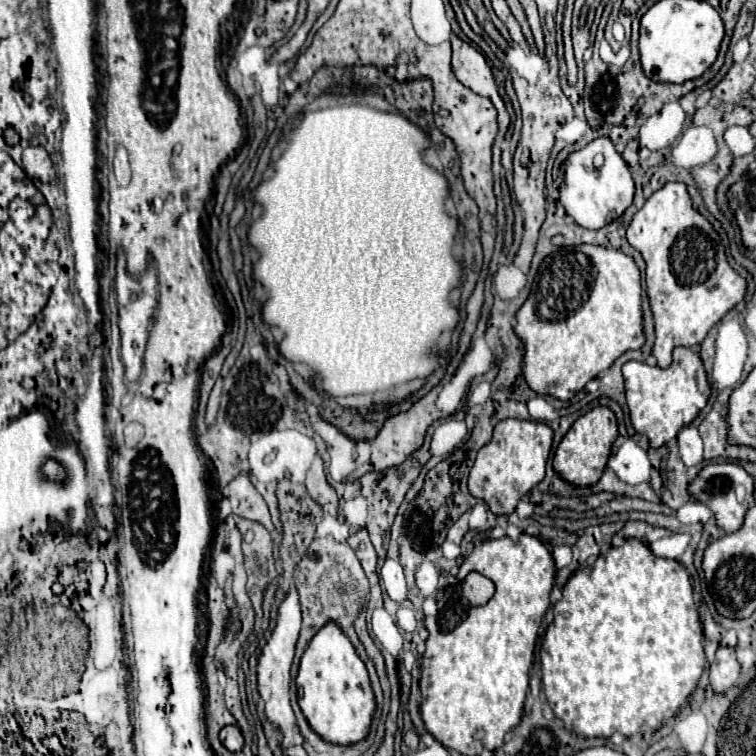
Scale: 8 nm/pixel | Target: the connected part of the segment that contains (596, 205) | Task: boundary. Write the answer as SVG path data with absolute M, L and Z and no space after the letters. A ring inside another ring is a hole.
M597 138L597 140L589 142L585 148L573 152L565 160L565 178L563 178L559 192L561 192L559 200L565 208L565 212L579 226L583 226L587 230L599 230L623 216L623 212L633 202L635 188L633 188L633 178L631 178L629 166L617 154L613 142L609 138ZM599 152L605 156L605 164L603 164L603 168L597 170L593 166L593 156Z

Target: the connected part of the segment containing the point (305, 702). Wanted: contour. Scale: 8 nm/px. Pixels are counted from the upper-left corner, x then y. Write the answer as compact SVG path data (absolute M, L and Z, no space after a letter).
M325 624L309 642L301 656L299 674L299 708L305 714L309 726L329 744L349 746L361 742L369 730L375 714L375 696L367 676L363 660L355 654L349 638L333 624Z

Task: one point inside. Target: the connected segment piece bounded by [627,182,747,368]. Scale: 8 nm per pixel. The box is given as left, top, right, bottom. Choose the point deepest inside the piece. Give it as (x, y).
(691, 286)

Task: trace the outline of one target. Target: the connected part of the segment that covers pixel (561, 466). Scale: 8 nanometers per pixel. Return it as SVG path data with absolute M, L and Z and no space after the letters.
M607 406L593 408L587 414L583 414L581 418L577 418L575 424L565 434L559 448L555 450L553 468L561 474L563 480L567 480L575 486L591 486L601 478L601 474L607 466L607 458L611 454L611 446L617 436L619 436L619 430L617 430L617 418L615 418L613 410Z

